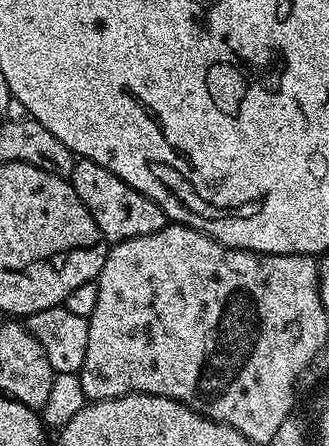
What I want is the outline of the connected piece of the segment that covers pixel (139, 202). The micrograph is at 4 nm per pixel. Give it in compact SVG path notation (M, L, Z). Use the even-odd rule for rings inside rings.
M77 159L72 165L70 183L74 194L90 210L90 218L98 226L98 230L104 235L105 241L119 242L138 238L146 234L154 234L162 230L169 223L168 216L146 194L134 190L122 178L118 178L110 170L98 166L98 162Z

